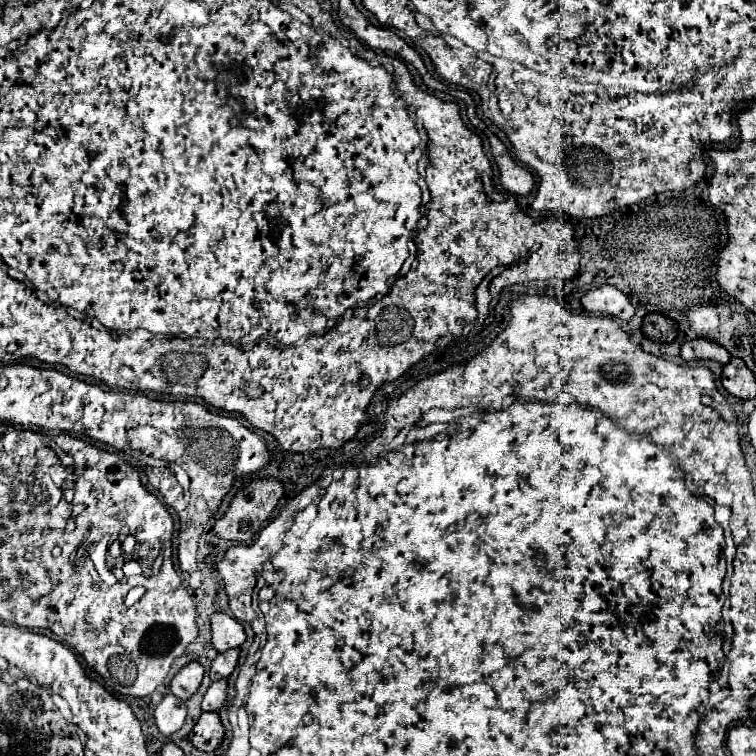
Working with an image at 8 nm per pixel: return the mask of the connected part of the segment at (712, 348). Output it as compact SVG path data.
M699 337L699 339L693 339L693 341L685 341L685 343L681 345L681 357L683 357L685 361L711 359L711 361L717 361L717 363L721 363L721 365L727 365L727 363L731 361L729 353L727 353L721 345L717 345L717 343L709 341L709 339L705 339L705 337Z

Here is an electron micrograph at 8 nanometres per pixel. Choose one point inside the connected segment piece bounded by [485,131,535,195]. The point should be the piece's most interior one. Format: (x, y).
(514, 178)

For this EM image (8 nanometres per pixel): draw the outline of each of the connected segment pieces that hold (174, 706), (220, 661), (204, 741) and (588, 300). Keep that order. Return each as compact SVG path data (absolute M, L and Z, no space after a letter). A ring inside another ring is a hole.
M165 695L163 701L155 709L155 723L157 723L159 731L165 737L169 737L183 727L185 715L187 715L185 703L183 701L179 703L179 699L175 695Z
M229 649L225 653L219 653L211 665L211 681L219 681L219 679L227 679L239 659L239 649Z
M203 713L189 735L191 743L197 749L207 751L207 753L215 751L223 743L223 737L225 737L225 729L217 713Z
M603 285L599 289L589 291L583 299L581 305L585 311L589 313L599 313L599 315L611 315L623 321L629 321L635 315L635 309L631 305L631 301L627 299L627 295L623 291L619 291L617 287L611 285Z

